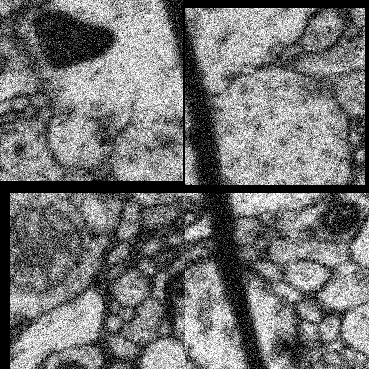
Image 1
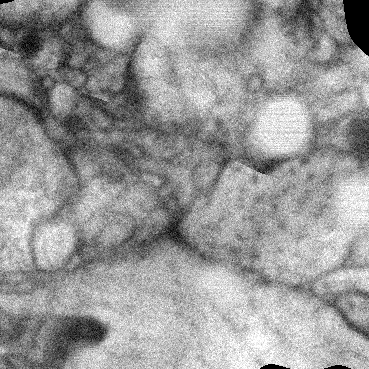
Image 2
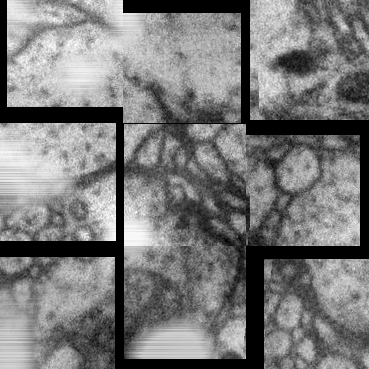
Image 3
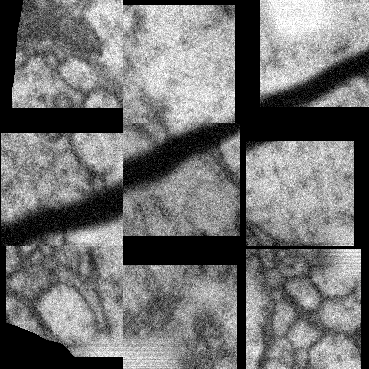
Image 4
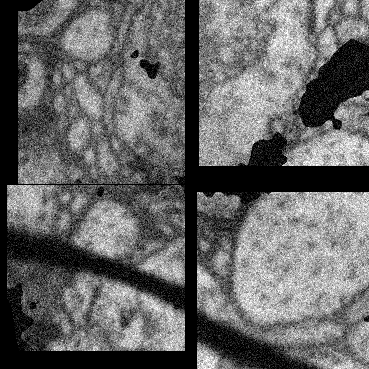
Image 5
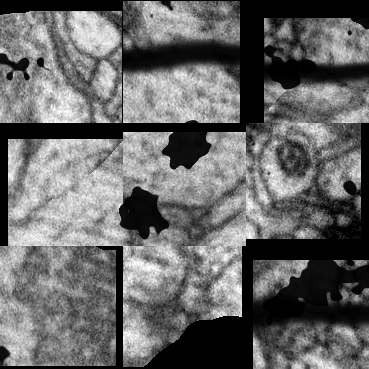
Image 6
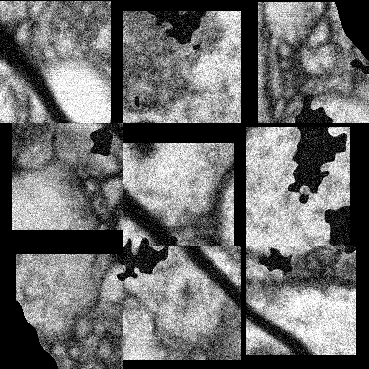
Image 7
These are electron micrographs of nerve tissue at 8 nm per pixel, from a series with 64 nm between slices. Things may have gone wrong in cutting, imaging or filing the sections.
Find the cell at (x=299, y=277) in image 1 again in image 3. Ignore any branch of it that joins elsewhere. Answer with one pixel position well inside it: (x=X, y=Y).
(x=13, y=262)

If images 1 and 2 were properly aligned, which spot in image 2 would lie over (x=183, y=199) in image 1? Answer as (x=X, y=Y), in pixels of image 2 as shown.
(x=126, y=173)

